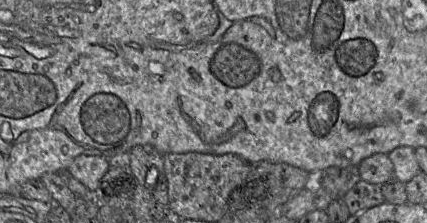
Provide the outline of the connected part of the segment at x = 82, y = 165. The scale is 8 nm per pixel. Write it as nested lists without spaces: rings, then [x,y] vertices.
[[[80,155],[73,160],[67,168],[67,172],[90,191],[96,191],[108,169],[109,163],[106,158],[95,155]]]

